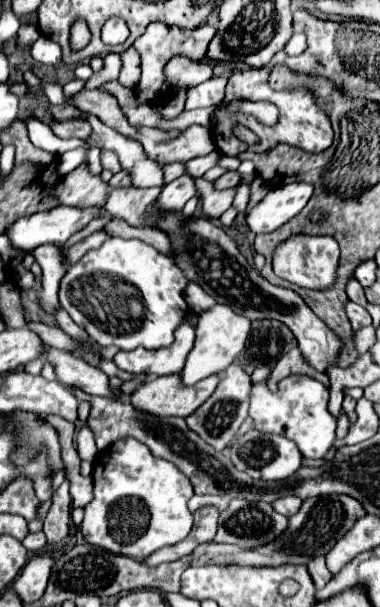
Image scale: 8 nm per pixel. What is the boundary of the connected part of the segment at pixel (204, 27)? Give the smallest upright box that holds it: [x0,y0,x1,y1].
[134,22,216,104]

